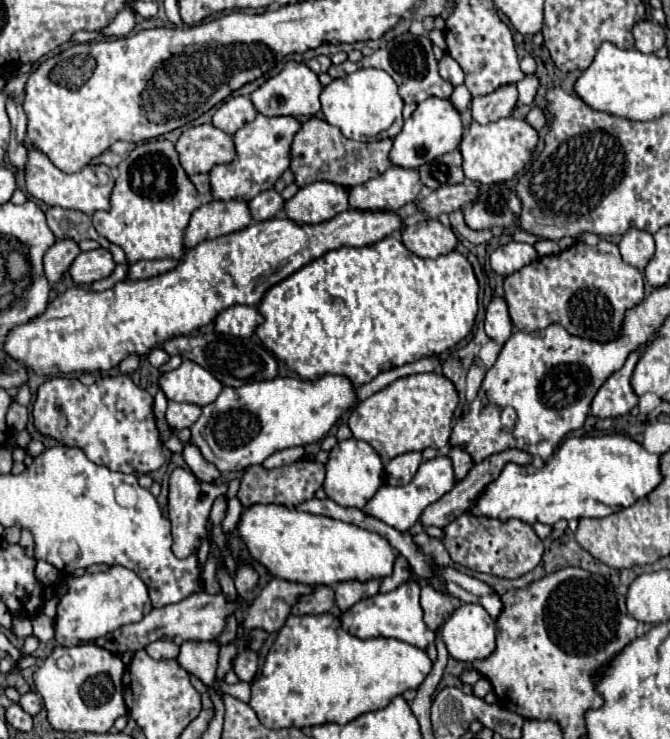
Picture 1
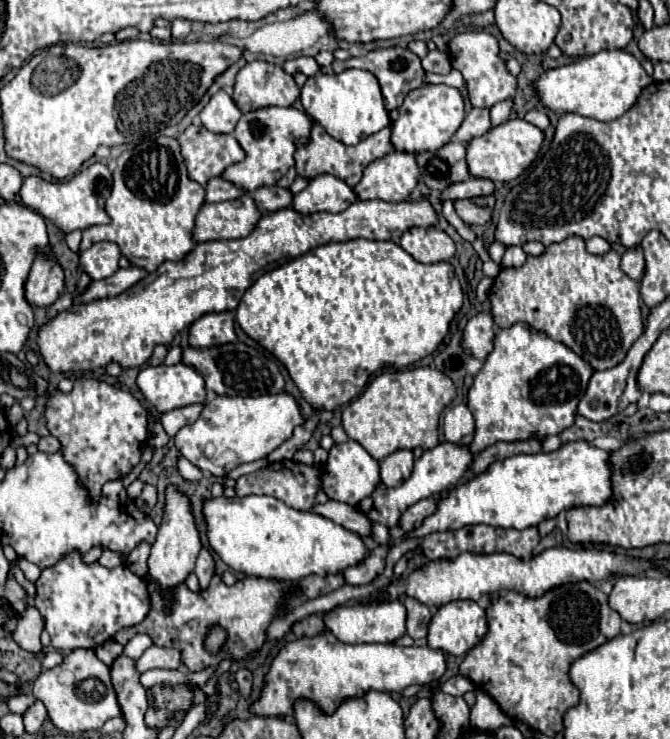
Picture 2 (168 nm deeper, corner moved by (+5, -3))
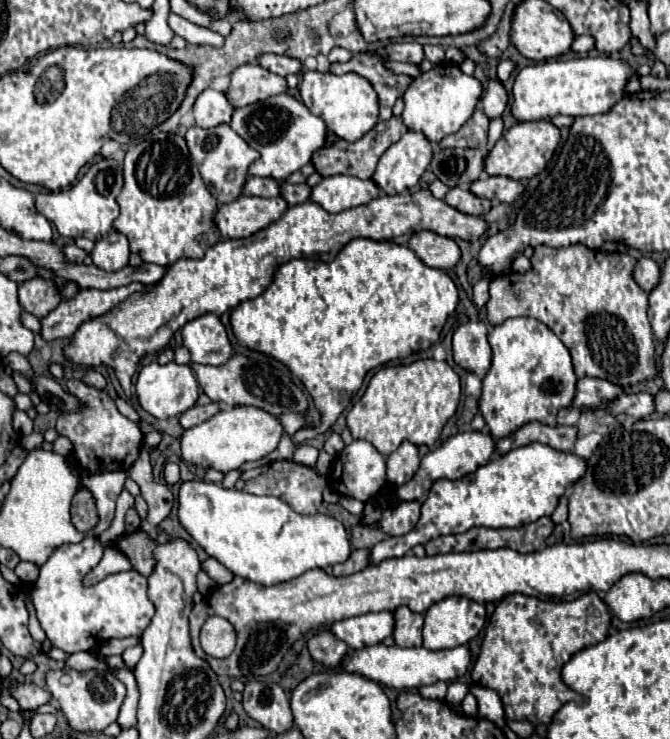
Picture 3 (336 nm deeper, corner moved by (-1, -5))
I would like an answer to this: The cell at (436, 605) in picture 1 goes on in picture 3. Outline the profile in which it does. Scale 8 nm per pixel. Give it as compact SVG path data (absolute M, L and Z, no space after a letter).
M406 606L394 610L394 644L396 646L422 646L422 614L412 614Z

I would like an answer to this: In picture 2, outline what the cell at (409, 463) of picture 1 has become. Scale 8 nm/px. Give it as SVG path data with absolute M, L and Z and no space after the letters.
M398 450L398 452L390 454L380 464L382 484L386 484L386 486L398 486L398 484L402 484L404 480L410 478L412 464L414 464L414 456L412 456L410 450Z

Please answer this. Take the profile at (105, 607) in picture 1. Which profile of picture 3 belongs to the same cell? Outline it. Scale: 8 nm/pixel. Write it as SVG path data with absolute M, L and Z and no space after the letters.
M86 536L78 544L64 544L40 566L40 576L32 584L32 602L42 630L52 646L72 654L94 650L110 638L140 636L152 620L154 606L148 600L148 582L136 570L110 574L96 586L84 586L82 578L102 558L102 544L94 536Z

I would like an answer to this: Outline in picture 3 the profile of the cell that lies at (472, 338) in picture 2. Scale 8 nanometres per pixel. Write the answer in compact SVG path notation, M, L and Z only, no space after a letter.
M484 322L460 324L452 336L454 362L474 372L478 378L484 378L492 362L492 348L488 346L488 326Z

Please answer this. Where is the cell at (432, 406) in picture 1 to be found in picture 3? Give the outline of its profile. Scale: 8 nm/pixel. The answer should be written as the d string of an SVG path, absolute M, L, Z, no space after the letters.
M424 358L412 364L380 368L372 376L364 396L350 408L346 422L354 438L368 440L380 454L388 456L402 440L410 440L416 446L432 446L440 438L444 424L454 416L458 400L458 374L444 360L438 362L434 358Z

